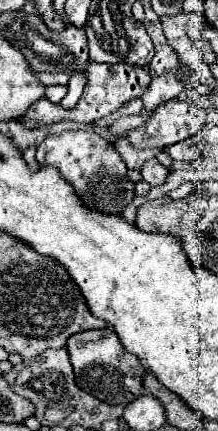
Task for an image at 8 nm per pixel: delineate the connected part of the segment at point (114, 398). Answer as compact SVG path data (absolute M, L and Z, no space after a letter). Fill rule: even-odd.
M100 329L100 331L84 331L68 339L68 353L70 361L74 365L76 383L80 389L84 389L90 395L96 395L96 399L106 401L110 405L130 405L134 399L138 399L144 393L144 375L146 369L142 363L128 353L118 335L112 329Z

